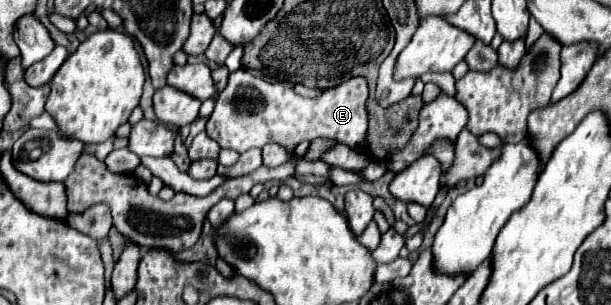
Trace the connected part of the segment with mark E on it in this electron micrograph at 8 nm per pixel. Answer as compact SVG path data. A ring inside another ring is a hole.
M250 71L230 73L228 87L218 95L216 109L206 123L206 133L226 149L244 153L252 147L264 147L266 143L278 143L288 153L294 153L298 143L322 139L334 139L348 145L354 151L366 149L366 99L368 85L364 77L352 77L350 81L322 91L320 97L300 97L286 83L268 83L254 77ZM262 95L262 103L260 103Z

